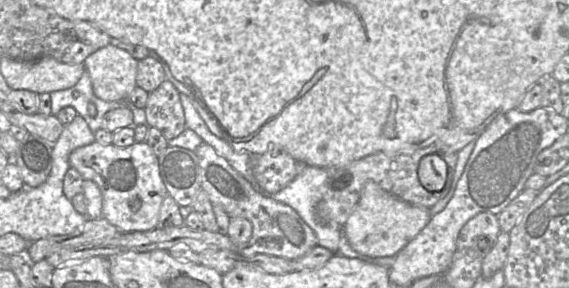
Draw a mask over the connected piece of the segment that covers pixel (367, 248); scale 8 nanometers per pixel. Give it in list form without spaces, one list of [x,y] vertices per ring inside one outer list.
[[[369,181],[344,224],[343,232],[351,247],[361,254],[370,257],[396,256],[428,224],[431,216],[429,208],[408,203]]]

